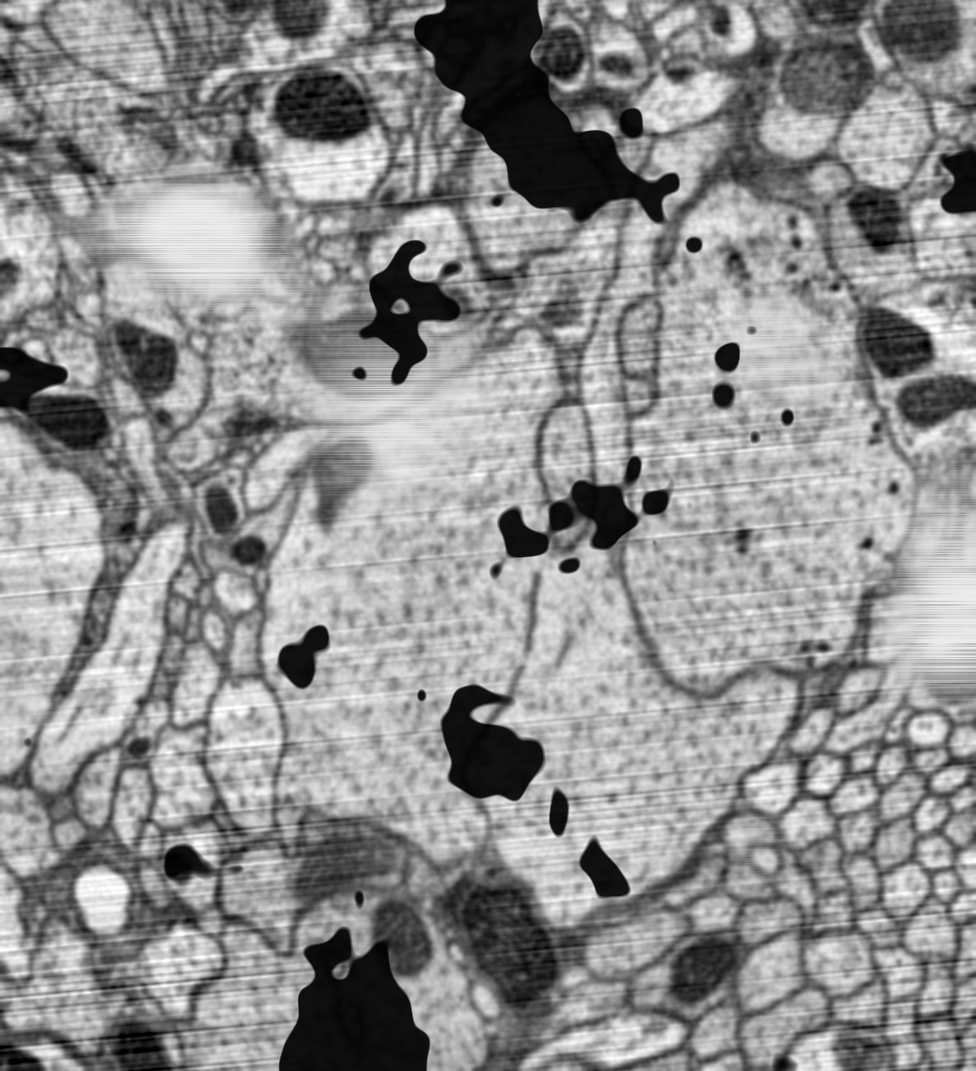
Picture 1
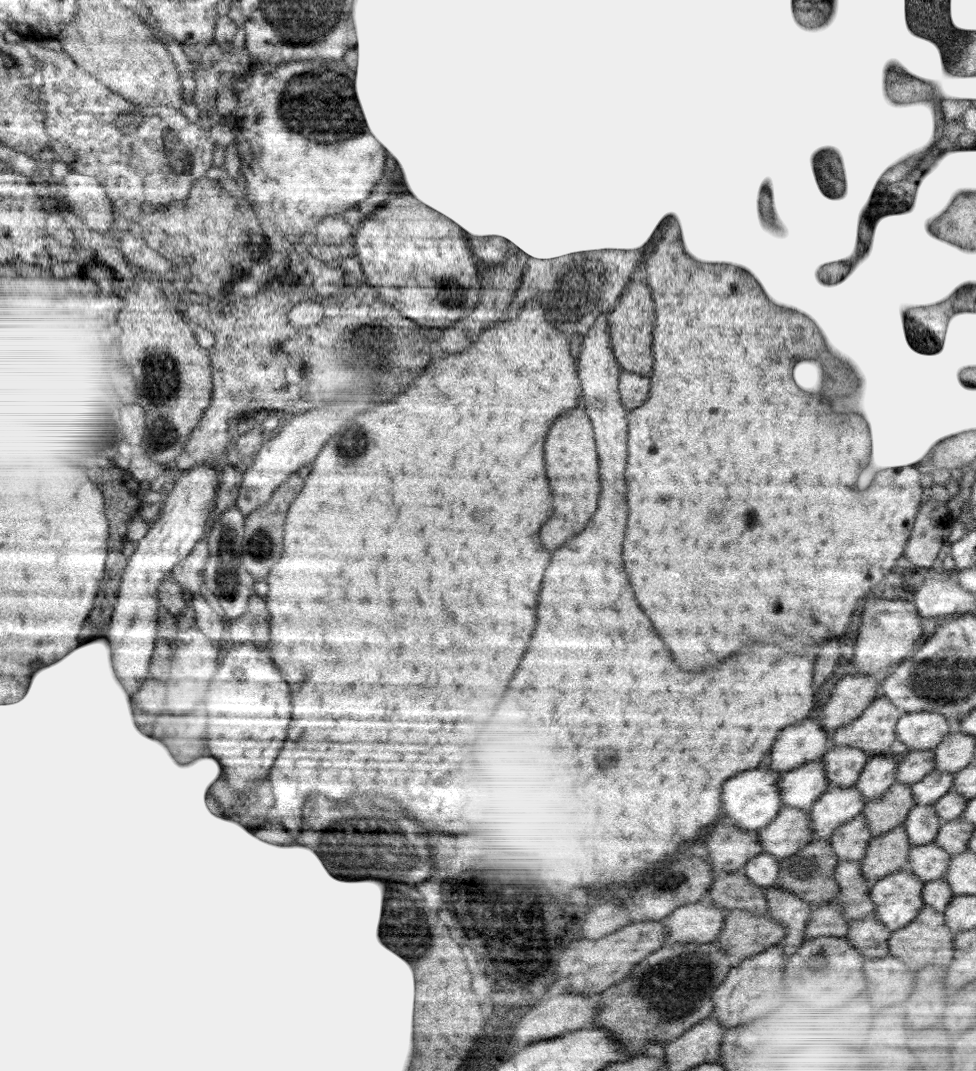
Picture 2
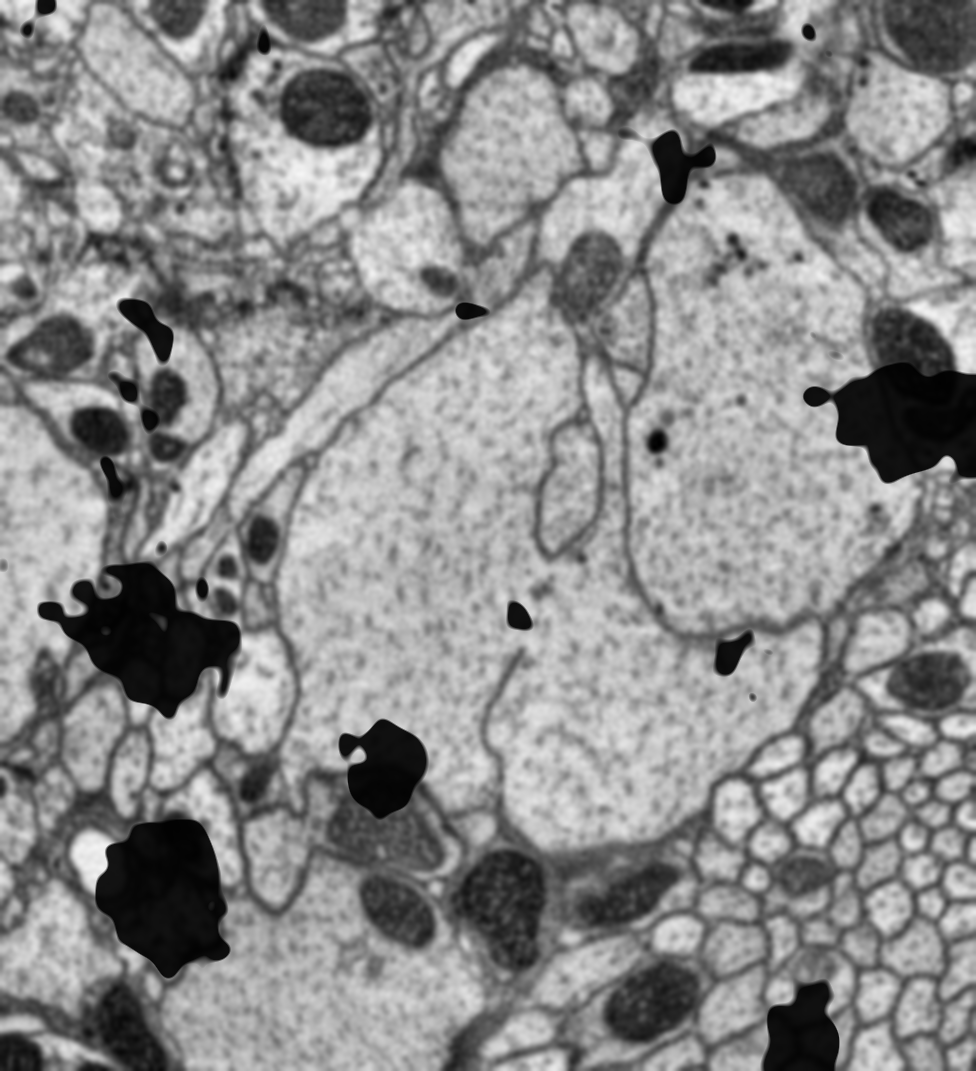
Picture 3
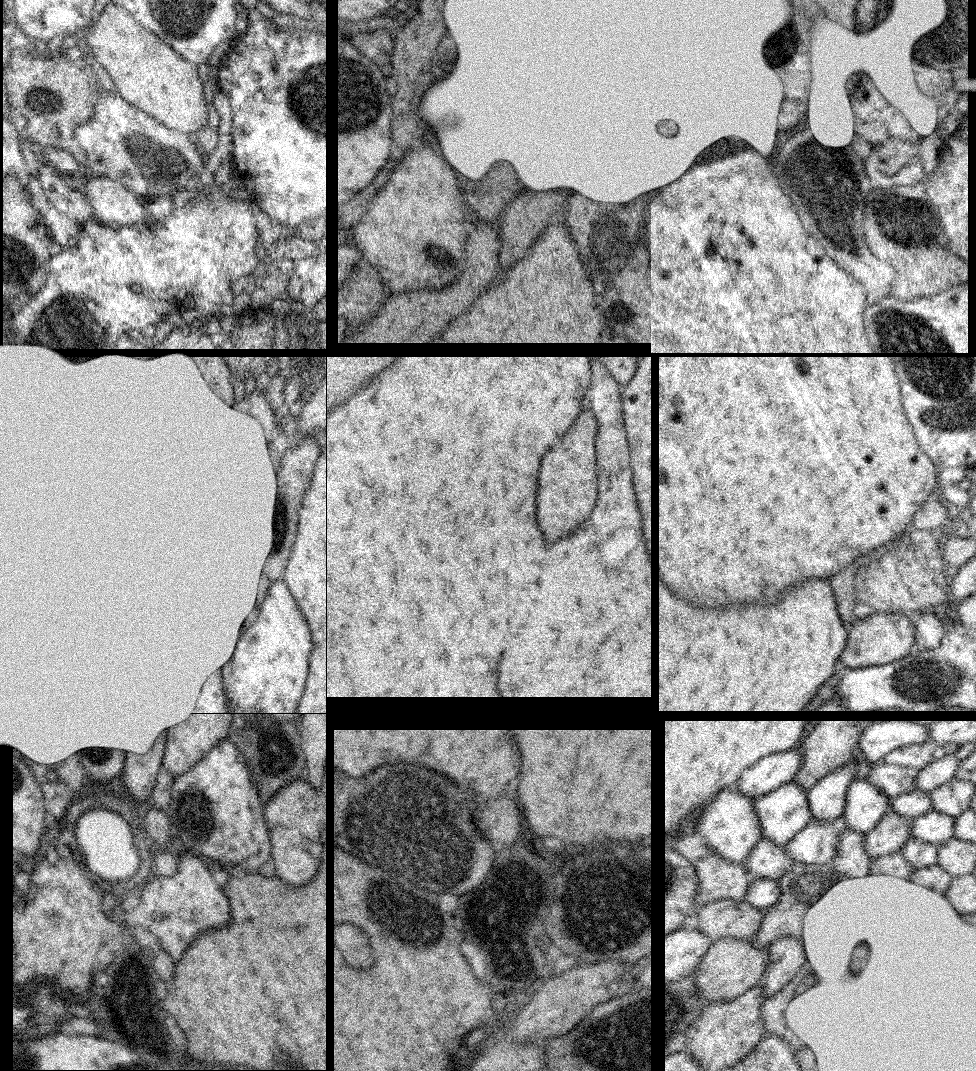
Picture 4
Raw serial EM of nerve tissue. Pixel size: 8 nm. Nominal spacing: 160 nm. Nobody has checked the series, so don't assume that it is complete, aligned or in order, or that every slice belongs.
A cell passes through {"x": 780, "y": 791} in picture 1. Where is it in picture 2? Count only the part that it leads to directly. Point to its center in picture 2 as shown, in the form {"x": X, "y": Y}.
{"x": 752, "y": 799}

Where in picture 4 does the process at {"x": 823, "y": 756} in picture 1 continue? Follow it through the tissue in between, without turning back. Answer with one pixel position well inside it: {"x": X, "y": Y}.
{"x": 782, "y": 813}

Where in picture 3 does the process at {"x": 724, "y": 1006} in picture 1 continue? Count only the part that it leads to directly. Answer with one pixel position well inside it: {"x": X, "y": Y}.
{"x": 663, "y": 1064}

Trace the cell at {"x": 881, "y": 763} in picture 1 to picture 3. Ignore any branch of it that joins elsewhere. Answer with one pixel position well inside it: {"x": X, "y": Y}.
{"x": 863, "y": 788}

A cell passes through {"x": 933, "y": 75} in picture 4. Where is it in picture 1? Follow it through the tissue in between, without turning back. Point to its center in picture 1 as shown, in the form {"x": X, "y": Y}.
{"x": 883, "y": 141}

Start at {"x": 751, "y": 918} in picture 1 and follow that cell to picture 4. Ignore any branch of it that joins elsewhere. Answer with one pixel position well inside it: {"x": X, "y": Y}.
{"x": 730, "y": 967}

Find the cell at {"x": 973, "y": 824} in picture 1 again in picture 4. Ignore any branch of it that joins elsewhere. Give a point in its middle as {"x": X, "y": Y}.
{"x": 959, "y": 858}

